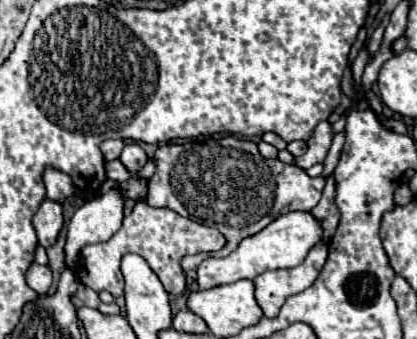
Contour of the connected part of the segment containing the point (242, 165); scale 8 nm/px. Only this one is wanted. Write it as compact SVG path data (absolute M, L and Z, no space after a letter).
M232 135L184 145L162 145L154 153L154 163L156 171L148 179L146 203L152 207L168 207L182 217L216 227L226 237L226 245L216 253L184 257L180 263L184 271L196 269L208 257L226 257L242 237L258 233L282 213L310 211L320 201L324 189L324 177L310 179L306 171L296 165L266 159L254 141Z

